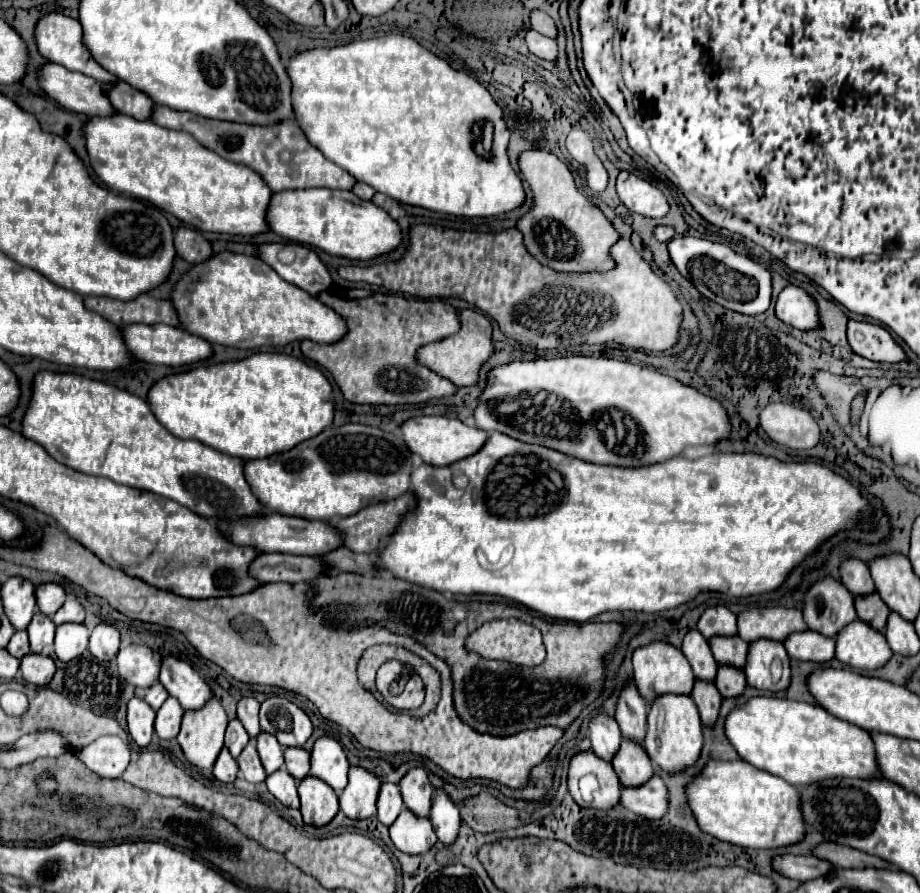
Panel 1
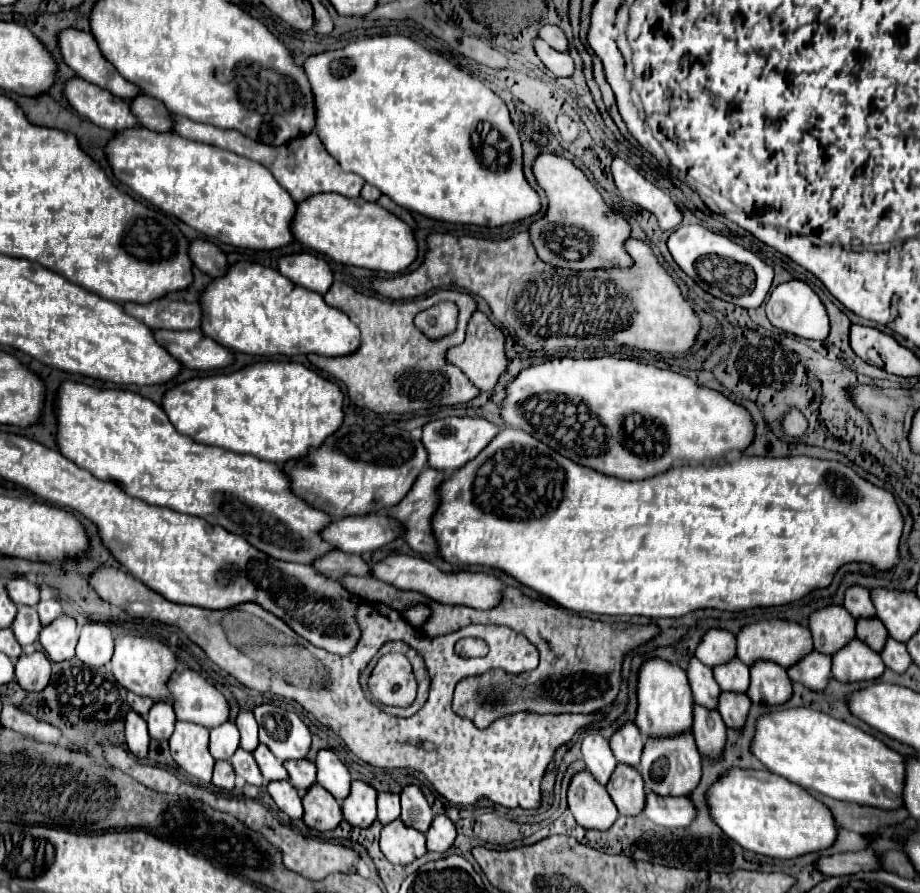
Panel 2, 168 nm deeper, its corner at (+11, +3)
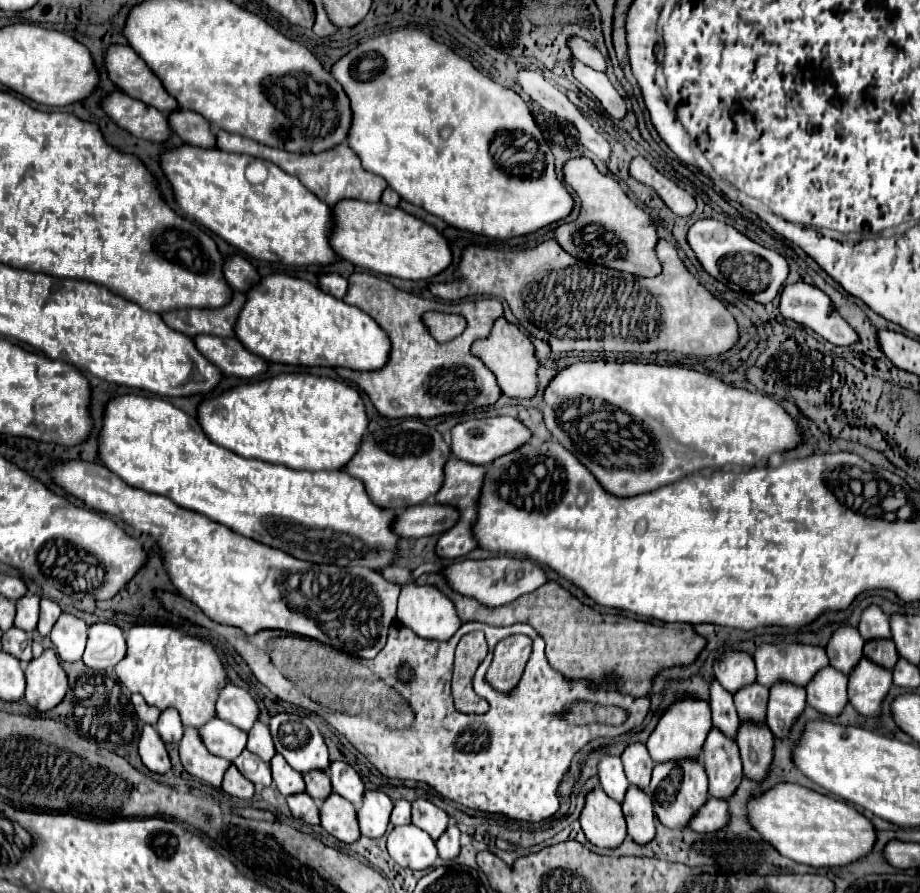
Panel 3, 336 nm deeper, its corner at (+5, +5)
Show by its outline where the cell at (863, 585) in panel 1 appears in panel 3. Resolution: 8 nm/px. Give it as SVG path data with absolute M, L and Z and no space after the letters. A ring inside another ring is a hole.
M877 604L867 606L867 608L861 612L859 632L863 634L865 640L891 636L891 634L889 634L889 618L887 618L887 614L885 614Z

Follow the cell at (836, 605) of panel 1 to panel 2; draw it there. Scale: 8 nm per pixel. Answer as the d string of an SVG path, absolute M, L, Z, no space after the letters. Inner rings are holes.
M827 606L811 614L809 630L813 634L815 650L833 656L855 638L855 620L845 608Z

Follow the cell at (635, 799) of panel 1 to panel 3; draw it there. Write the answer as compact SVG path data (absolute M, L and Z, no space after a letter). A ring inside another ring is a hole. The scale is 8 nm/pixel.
M709 796L707 802L689 820L689 828L695 832L713 832L723 828L727 824L727 818L729 818L727 802Z

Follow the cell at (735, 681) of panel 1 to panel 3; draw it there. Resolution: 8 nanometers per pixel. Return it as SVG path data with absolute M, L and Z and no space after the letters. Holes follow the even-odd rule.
M741 720L737 730L737 746L741 750L743 772L753 780L767 776L773 758L773 734L763 722Z

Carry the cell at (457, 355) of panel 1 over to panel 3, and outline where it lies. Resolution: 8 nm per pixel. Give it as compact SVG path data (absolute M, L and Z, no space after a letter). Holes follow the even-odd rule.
M497 318L491 334L487 338L475 340L471 346L471 354L475 354L497 378L497 384L505 396L511 398L531 398L537 390L537 358L533 356L533 344L529 336L525 336L515 324L505 318Z

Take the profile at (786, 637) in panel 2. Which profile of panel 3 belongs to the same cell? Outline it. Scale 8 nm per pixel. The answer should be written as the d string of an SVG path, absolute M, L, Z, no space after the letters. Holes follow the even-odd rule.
M797 642L761 644L755 650L753 660L757 666L757 682L767 688L779 680L805 686L817 670L829 664L821 646Z

